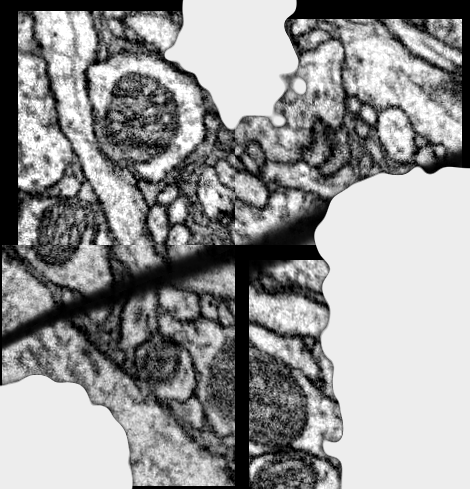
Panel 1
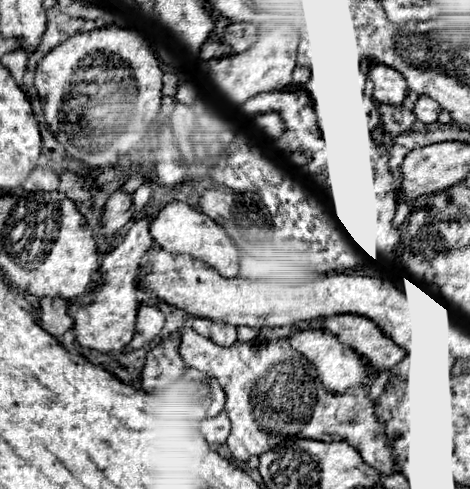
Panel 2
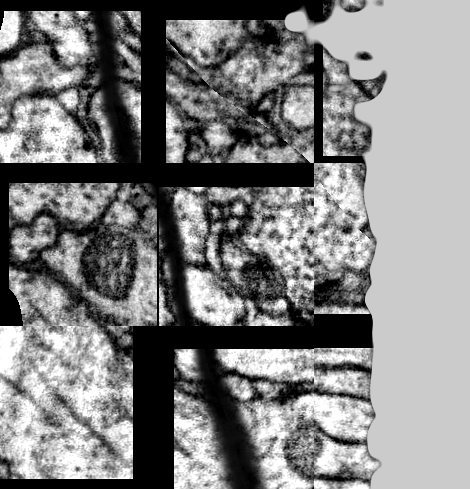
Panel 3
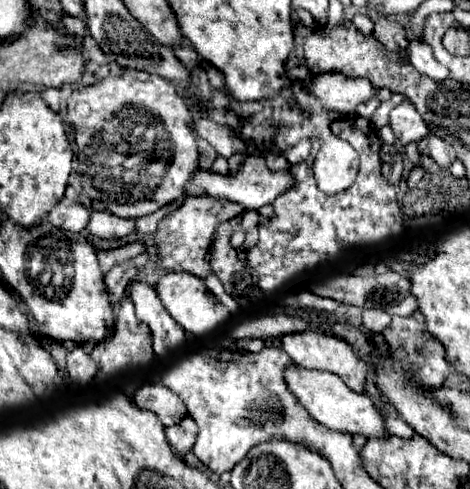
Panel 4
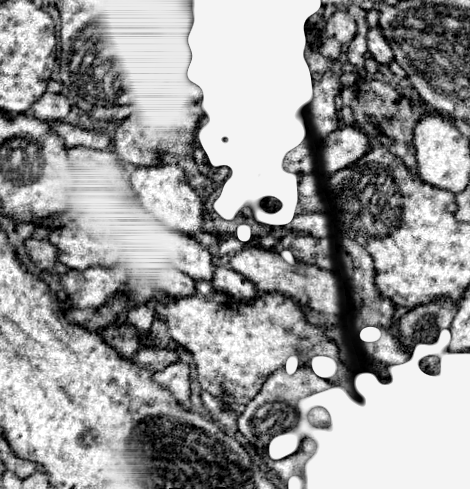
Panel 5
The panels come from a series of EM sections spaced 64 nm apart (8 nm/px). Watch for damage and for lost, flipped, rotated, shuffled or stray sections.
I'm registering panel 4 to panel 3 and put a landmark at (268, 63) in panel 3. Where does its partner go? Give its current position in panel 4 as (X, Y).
(307, 110)

